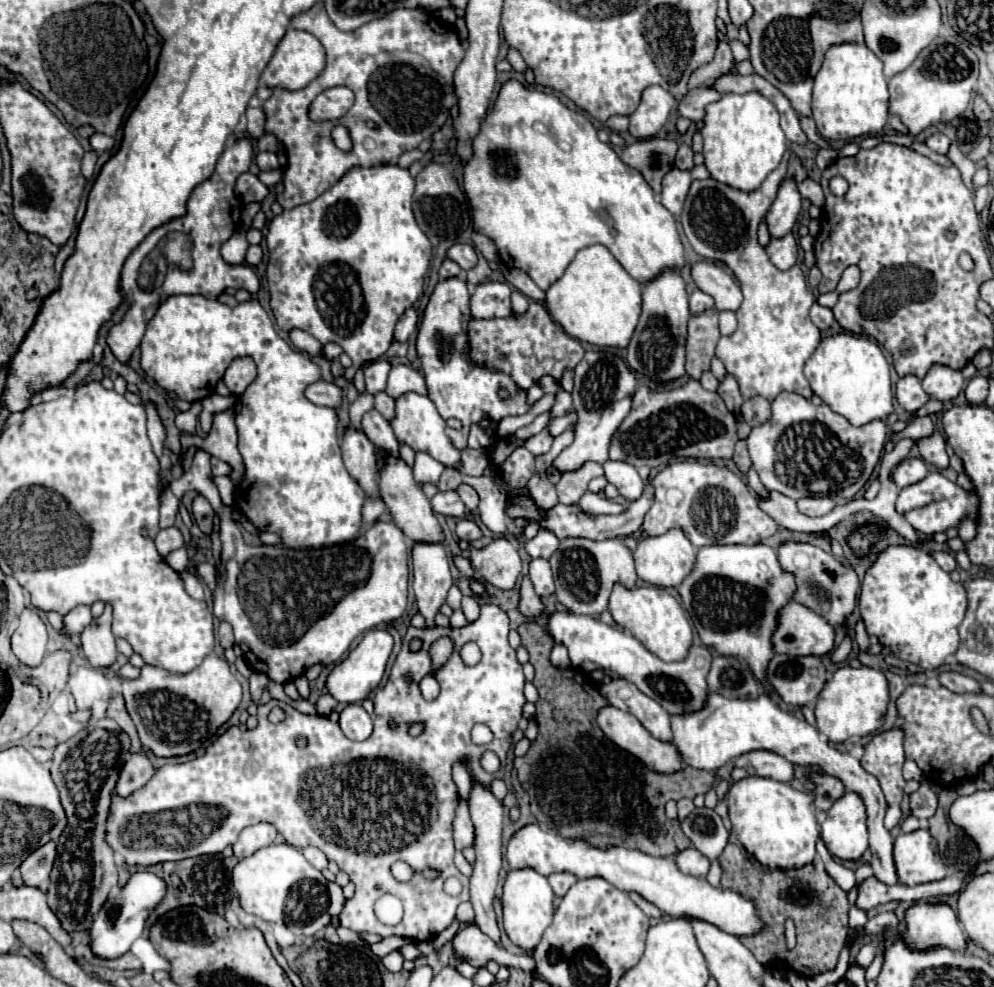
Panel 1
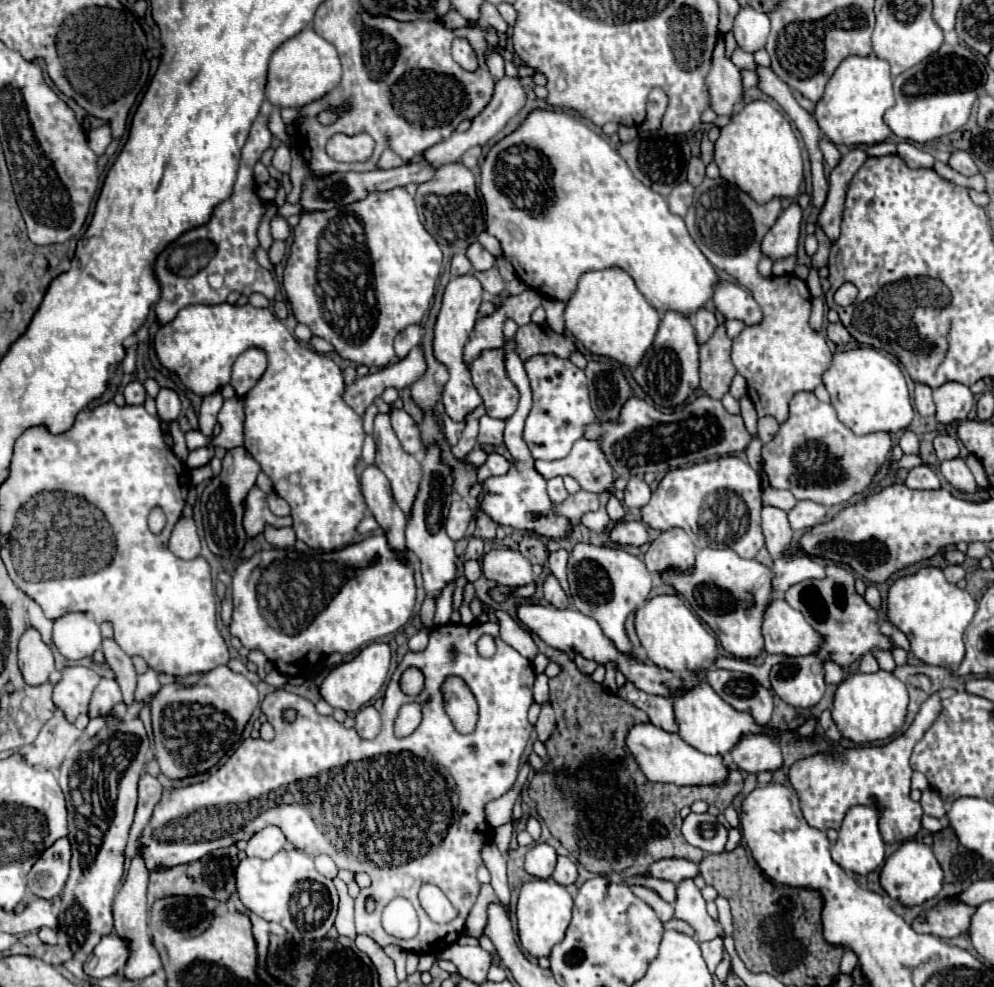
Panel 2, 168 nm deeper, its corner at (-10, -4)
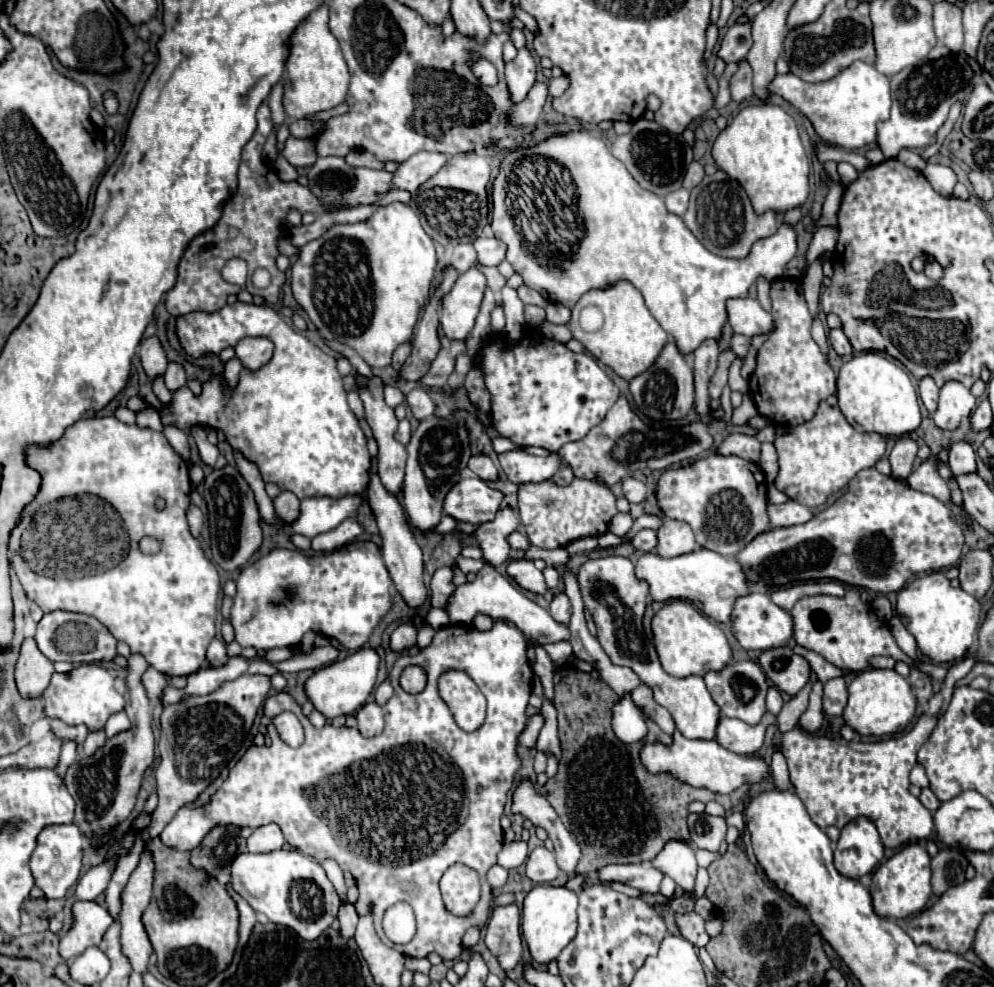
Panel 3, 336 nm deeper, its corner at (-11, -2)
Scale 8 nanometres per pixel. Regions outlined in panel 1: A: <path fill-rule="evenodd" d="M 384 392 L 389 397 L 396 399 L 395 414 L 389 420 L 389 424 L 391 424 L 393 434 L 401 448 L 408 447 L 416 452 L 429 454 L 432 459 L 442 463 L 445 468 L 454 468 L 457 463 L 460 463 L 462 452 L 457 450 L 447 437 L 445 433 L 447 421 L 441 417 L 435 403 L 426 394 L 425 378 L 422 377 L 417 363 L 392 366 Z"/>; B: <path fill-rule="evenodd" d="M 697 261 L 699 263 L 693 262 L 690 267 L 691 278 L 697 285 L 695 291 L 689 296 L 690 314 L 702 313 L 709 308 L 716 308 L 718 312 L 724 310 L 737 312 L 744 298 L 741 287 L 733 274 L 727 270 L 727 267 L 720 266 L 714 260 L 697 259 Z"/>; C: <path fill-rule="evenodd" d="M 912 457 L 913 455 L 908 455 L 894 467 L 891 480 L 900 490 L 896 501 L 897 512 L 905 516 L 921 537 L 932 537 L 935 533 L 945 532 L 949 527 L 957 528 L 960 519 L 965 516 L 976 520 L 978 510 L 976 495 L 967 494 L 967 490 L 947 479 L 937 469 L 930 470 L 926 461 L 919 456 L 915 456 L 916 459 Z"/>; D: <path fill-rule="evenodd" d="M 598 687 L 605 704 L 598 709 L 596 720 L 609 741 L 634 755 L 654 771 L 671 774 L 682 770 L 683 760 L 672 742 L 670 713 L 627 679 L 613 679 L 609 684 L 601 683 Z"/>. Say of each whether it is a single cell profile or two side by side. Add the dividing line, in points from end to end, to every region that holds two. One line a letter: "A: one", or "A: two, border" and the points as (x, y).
A: two, border (426, 394), (409, 391), (404, 392), (396, 399)
B: two, border (697, 288), (699, 287), (706, 291), (712, 297), (714, 307)
C: two, border (929, 469), (923, 478), (899, 489)
D: two, border (605, 703), (607, 702), (623, 710), (628, 710), (655, 738), (671, 742)

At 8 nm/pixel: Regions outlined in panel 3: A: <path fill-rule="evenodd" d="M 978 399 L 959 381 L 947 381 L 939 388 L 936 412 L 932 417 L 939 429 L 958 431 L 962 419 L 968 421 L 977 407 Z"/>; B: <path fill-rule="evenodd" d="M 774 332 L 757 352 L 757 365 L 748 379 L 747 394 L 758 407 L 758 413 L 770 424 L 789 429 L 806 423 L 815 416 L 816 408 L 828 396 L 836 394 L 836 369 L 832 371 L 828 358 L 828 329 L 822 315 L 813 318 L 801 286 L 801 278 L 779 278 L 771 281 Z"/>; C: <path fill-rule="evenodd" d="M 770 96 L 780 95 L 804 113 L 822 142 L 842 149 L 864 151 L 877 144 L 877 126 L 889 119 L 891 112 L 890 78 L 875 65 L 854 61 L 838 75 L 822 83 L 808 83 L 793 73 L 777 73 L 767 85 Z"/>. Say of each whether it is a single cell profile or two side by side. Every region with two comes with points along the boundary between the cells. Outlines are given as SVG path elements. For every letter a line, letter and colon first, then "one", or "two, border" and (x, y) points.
A: one
B: two, border (813, 318), (810, 326), (811, 337), (824, 352), (829, 353)
C: one

